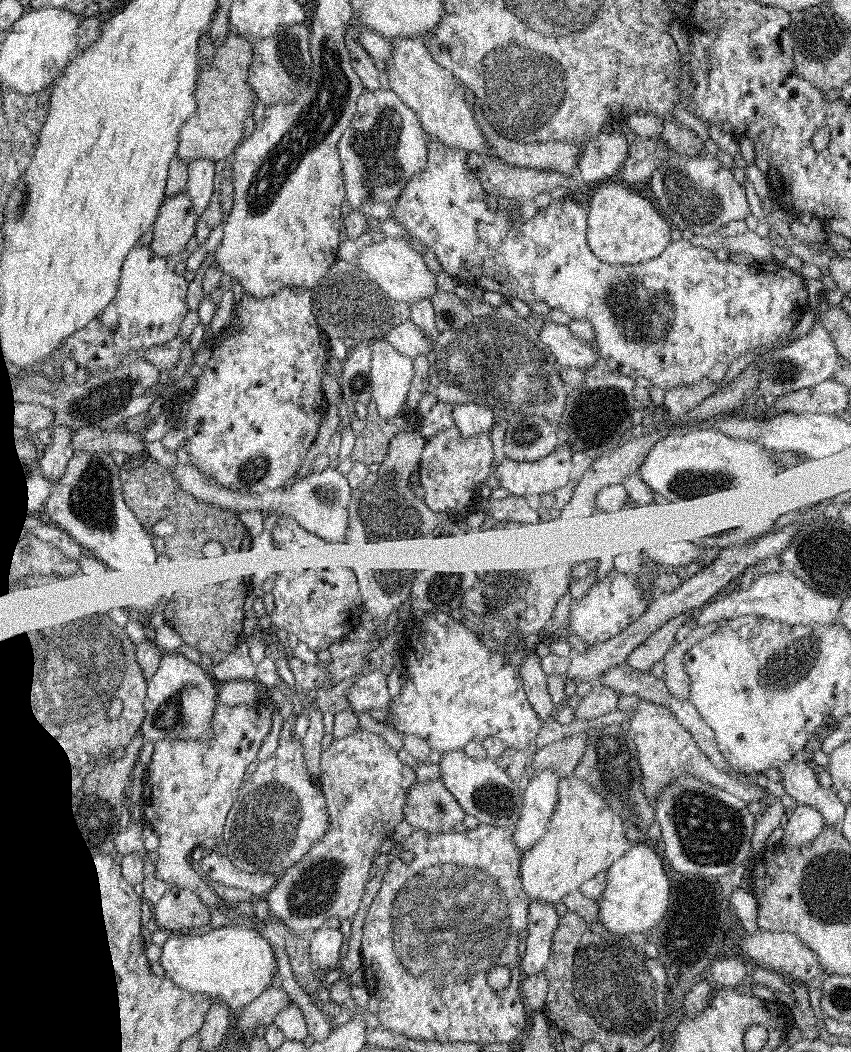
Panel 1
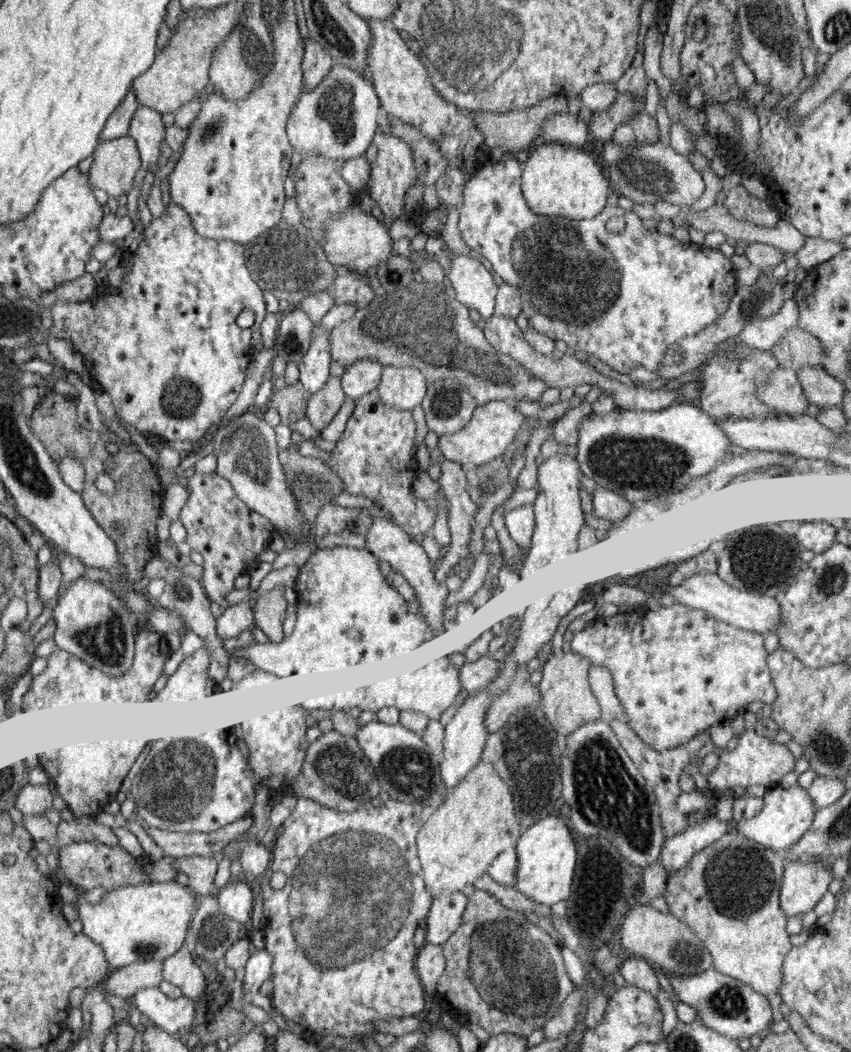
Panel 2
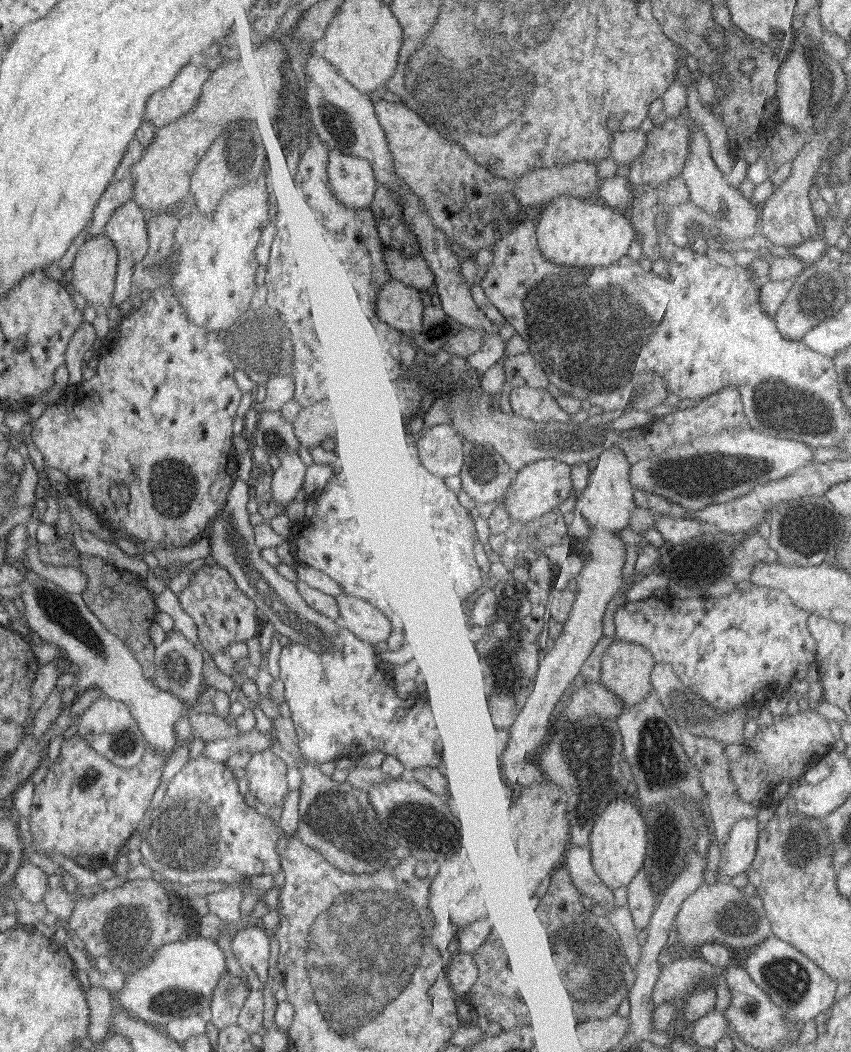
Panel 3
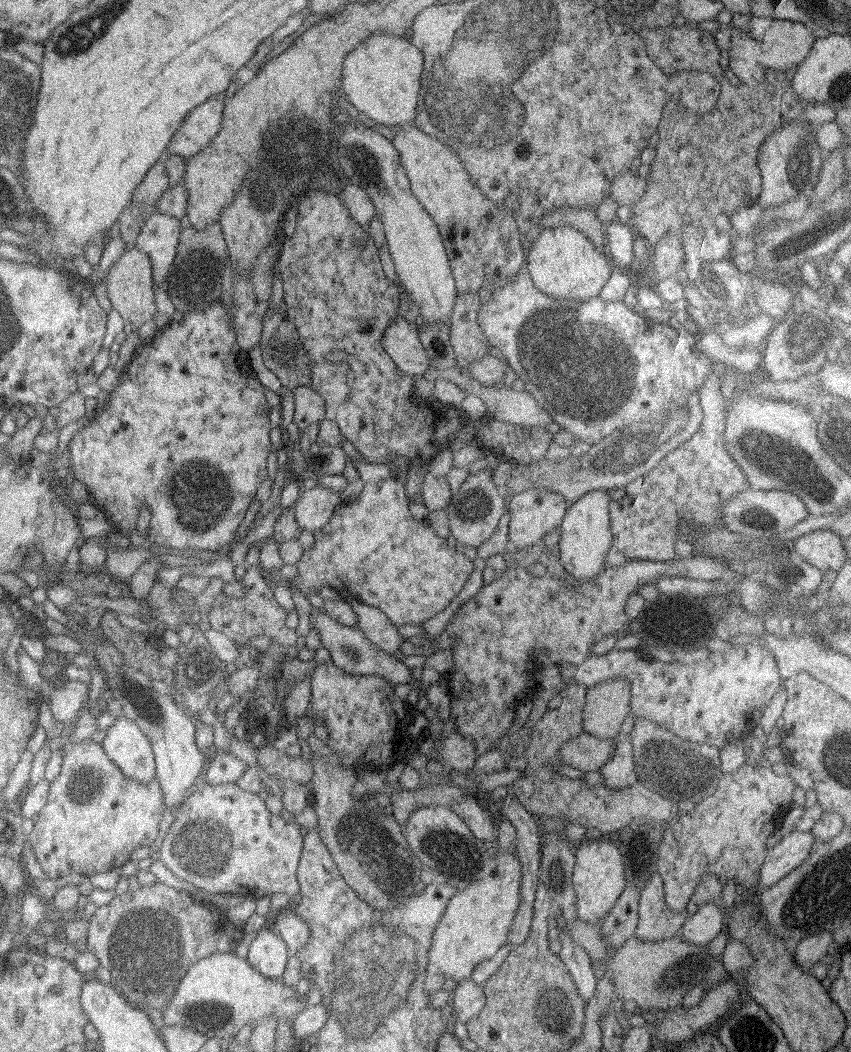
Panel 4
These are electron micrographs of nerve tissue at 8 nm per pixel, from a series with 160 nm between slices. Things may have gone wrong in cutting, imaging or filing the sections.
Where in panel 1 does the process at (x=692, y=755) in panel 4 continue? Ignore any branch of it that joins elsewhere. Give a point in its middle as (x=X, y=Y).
(x=675, y=676)

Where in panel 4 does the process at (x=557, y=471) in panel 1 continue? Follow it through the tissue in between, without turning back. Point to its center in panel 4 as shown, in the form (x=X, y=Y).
(x=536, y=512)

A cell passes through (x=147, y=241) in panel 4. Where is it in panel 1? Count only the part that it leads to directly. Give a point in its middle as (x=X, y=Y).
(x=201, y=184)

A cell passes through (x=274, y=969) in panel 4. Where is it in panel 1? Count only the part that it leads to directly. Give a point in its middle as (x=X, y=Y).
(x=326, y=949)

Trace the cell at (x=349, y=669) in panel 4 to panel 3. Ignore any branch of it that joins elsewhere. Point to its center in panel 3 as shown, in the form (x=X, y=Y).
(x=233, y=540)

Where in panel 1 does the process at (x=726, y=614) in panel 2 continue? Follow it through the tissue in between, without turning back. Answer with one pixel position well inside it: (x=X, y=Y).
(x=782, y=596)

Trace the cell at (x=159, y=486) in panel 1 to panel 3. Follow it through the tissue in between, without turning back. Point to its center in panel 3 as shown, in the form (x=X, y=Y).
(x=131, y=616)

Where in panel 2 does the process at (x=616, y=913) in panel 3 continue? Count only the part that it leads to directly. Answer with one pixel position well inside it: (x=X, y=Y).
(x=512, y=899)

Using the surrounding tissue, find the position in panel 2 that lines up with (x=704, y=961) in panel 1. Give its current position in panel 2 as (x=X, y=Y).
(x=600, y=942)

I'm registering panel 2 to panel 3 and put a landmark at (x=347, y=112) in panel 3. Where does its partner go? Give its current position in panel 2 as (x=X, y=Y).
(x=364, y=46)

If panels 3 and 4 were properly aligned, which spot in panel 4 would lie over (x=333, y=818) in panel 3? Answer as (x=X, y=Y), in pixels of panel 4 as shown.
(x=350, y=834)

